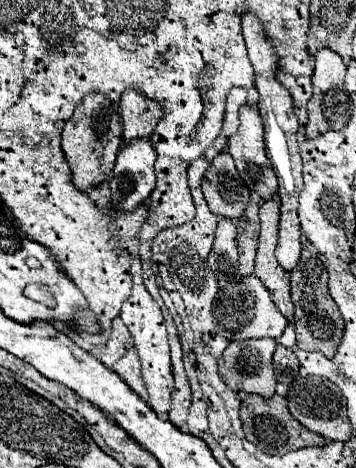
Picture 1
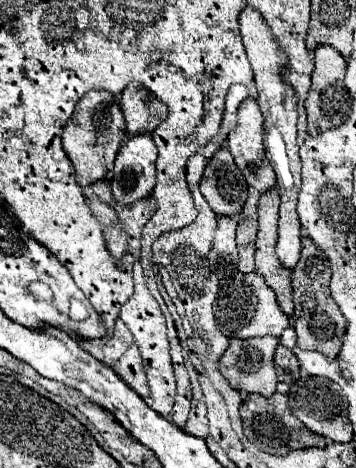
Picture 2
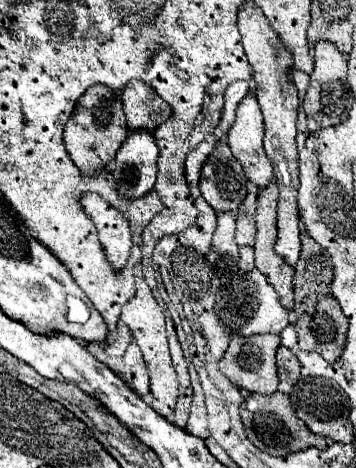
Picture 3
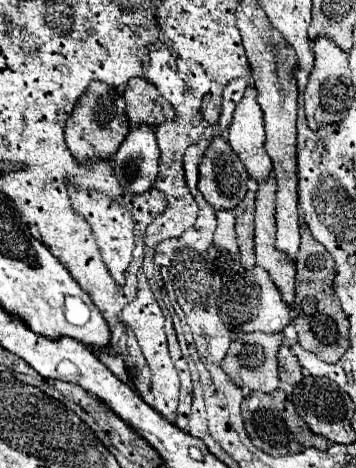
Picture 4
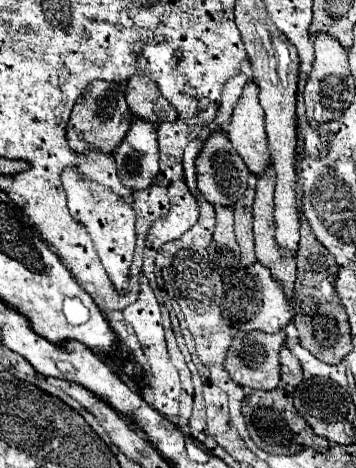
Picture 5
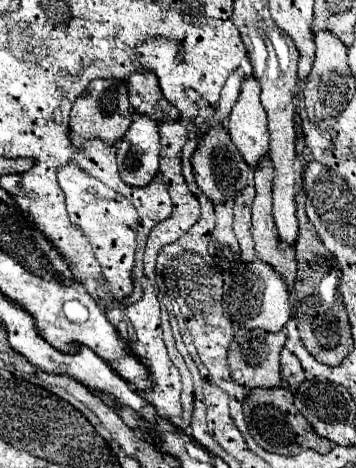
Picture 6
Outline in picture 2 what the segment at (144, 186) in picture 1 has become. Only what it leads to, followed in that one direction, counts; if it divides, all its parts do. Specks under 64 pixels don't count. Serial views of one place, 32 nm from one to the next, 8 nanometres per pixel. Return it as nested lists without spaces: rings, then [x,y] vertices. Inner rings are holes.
[[[140,134],[128,138],[112,170],[112,192],[122,206],[150,196],[156,184],[156,144],[150,134]]]

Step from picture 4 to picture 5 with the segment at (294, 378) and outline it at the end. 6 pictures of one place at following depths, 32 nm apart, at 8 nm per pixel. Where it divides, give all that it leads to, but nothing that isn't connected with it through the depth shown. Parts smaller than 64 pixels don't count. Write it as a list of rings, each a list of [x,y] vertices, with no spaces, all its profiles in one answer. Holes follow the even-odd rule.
[[[288,348],[280,352],[280,376],[288,386],[298,386],[302,382],[302,366]]]

